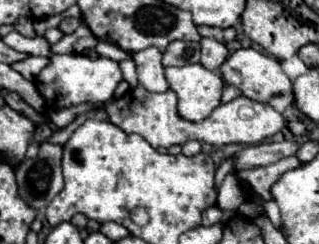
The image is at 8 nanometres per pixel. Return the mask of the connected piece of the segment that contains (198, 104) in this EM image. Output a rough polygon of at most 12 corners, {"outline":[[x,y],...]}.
{"outline":[[199,63],[167,67],[179,115],[203,121],[223,79]]}

